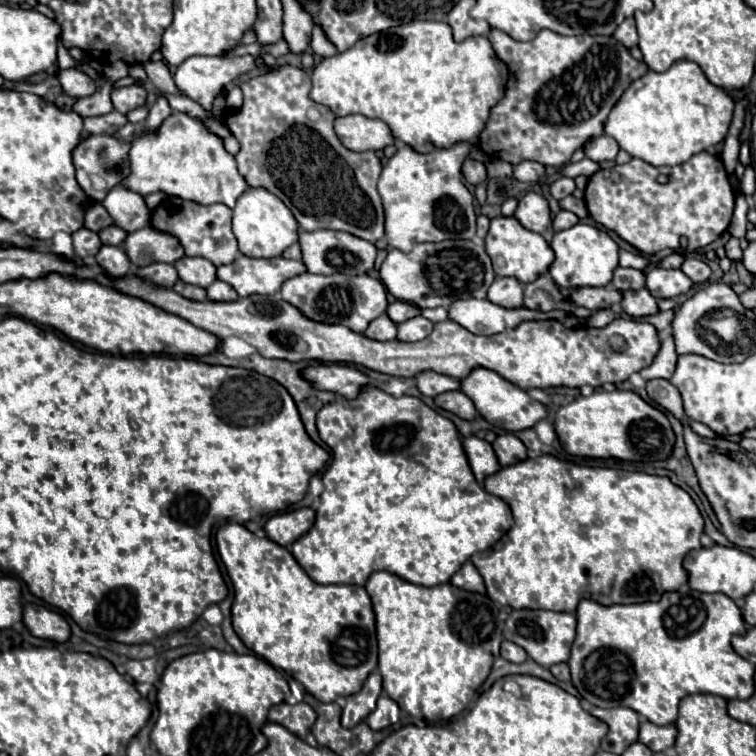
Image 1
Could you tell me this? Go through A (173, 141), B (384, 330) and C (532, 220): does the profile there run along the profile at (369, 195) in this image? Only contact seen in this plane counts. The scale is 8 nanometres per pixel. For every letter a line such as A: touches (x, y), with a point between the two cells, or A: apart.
A: touches (240, 172)
B: apart
C: apart

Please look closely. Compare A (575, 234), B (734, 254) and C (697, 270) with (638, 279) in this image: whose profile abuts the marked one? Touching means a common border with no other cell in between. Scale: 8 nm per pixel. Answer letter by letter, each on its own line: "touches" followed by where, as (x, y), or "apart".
A: touches (612, 275)
B: apart
C: apart

